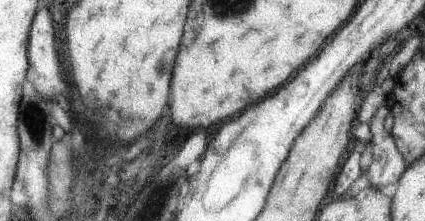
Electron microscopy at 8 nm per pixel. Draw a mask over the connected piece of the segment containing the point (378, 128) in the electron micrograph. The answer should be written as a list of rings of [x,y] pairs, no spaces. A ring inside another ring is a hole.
[[[382,104],[369,124],[373,134],[370,141],[372,163],[366,174],[370,179],[370,186],[378,190],[388,184],[398,182],[407,167],[403,154],[398,150],[395,140],[384,126],[384,120],[390,112],[387,104]]]

